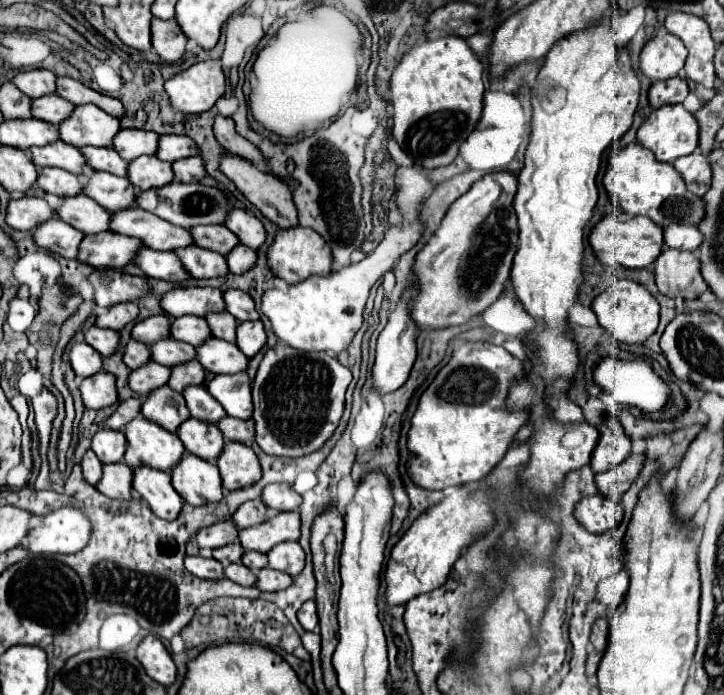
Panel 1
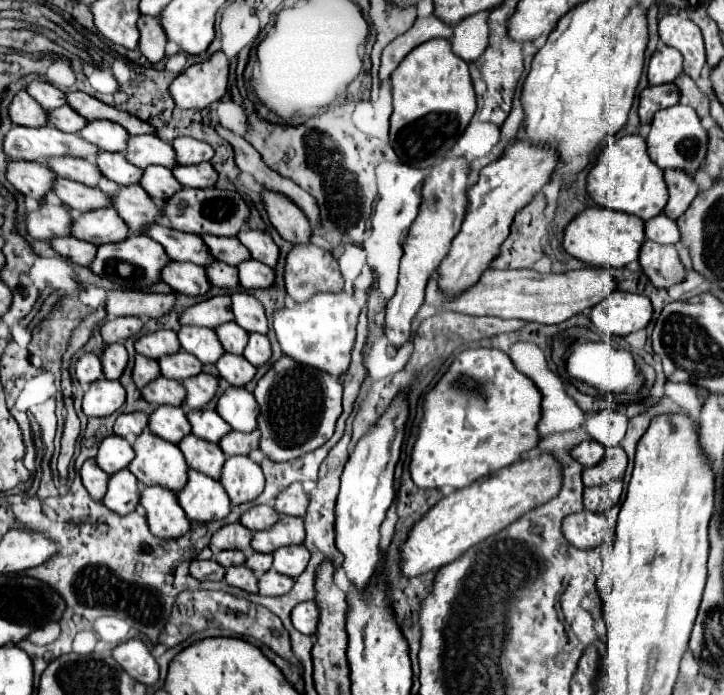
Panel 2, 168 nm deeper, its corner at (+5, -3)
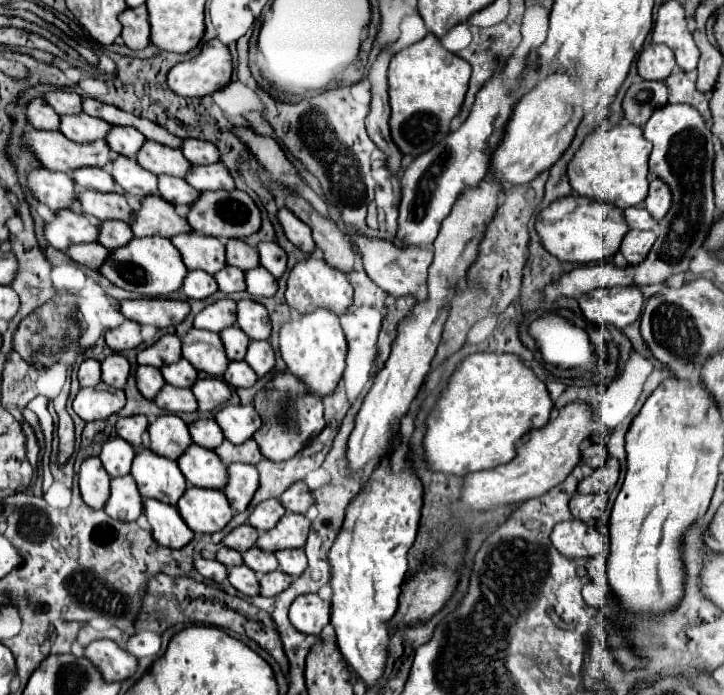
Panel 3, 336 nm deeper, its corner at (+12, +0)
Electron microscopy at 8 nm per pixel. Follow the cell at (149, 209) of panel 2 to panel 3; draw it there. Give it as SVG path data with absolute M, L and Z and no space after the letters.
M146 195L140 201L140 209L132 213L130 229L134 237L146 237L146 235L172 237L190 231L186 219L176 215L174 207L164 199L160 199L158 195Z

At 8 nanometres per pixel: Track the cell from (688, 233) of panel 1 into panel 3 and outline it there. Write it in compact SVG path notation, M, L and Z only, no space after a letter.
M642 205L640 207L628 207L628 209L624 209L624 215L626 215L626 221L628 221L630 229L652 231L658 225L658 221L652 219L652 215L648 215L648 211Z

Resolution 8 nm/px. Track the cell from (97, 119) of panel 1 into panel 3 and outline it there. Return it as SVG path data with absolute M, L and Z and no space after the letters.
M112 125L112 131L108 131L104 141L108 143L108 147L112 151L116 151L120 155L126 155L126 157L134 157L136 151L142 147L142 143L146 139L144 139L144 135L140 135L140 131L136 131L132 127Z

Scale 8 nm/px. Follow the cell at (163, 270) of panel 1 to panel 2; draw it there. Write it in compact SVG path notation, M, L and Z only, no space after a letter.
M171 262L163 270L163 282L185 296L203 296L211 290L205 268L189 262Z

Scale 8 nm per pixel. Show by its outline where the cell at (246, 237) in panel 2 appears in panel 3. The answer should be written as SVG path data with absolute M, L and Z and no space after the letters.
M262 241L258 243L258 255L262 267L266 267L276 279L286 271L286 253L276 241Z

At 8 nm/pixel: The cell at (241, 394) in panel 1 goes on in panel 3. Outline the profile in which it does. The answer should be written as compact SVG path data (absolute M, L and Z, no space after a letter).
M226 405L216 411L214 419L222 427L224 437L234 445L240 445L250 439L254 431L262 425L260 415L252 405Z

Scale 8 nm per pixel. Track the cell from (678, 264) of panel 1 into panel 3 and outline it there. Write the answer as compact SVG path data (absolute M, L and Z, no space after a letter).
M630 231L620 245L620 253L626 257L628 263L642 263L648 257L648 251L652 249L654 241L654 231Z

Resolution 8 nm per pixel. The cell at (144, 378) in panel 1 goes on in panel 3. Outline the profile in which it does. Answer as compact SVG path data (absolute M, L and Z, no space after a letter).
M166 383L152 401L168 413L182 413L182 411L192 413L192 411L196 411L196 399L194 399L190 387L172 387Z

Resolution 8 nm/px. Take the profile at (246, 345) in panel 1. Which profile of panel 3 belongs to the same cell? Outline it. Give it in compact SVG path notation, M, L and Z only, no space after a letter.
M250 341L244 361L256 371L258 377L264 377L274 367L274 351L268 341Z

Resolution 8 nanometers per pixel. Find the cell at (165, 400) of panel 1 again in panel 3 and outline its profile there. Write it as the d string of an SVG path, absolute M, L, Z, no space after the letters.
M172 413L156 417L150 423L148 433L150 433L150 449L168 459L178 459L182 455L180 451L184 451L192 443L188 425L178 415Z

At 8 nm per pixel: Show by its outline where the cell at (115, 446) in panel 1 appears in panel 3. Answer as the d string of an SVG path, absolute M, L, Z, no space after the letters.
M116 437L110 443L104 443L104 449L100 451L98 457L110 477L122 477L130 473L130 465L134 459L134 447L128 441Z

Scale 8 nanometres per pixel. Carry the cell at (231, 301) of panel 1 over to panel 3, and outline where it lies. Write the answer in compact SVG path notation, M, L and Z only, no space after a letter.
M252 299L236 301L236 323L250 339L268 339L270 337L270 319L264 305Z

